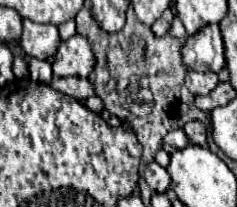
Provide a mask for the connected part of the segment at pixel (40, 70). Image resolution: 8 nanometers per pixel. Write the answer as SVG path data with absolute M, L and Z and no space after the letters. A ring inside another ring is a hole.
M26 57L28 67L30 67L30 79L36 83L44 83L48 85L52 81L52 69L48 67L46 61L34 61L30 57Z

